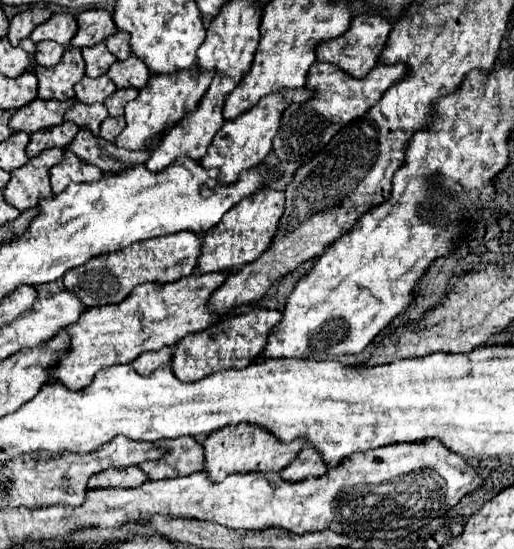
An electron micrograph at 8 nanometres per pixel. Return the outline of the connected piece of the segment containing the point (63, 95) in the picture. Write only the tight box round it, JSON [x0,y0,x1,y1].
[34,48,84,100]

